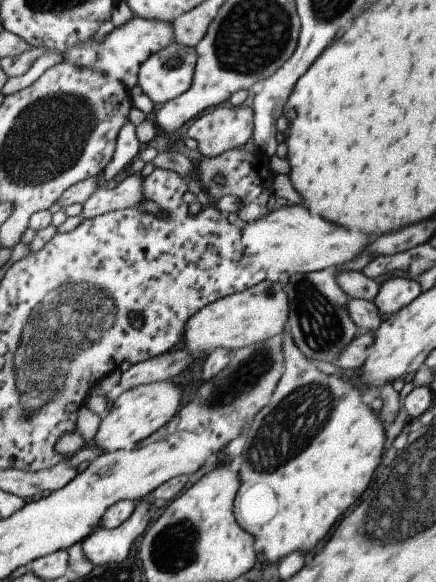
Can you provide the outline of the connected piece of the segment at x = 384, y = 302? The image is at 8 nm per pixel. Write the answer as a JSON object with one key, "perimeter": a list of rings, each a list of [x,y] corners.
{"perimeter":[[[392,276],[381,284],[375,298],[374,305],[380,315],[396,313],[401,307],[408,305],[420,293],[420,286],[416,280]]]}

